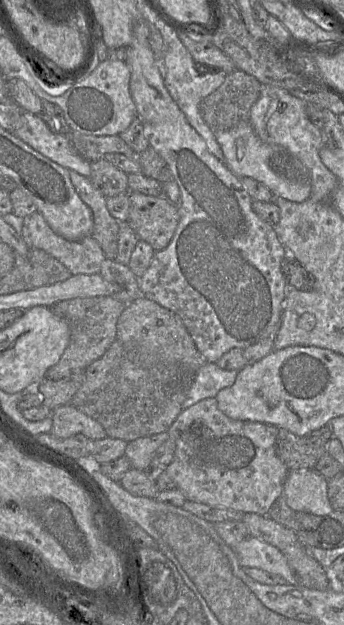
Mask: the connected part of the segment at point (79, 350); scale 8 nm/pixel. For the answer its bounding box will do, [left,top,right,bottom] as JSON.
[46,296,126,379]

